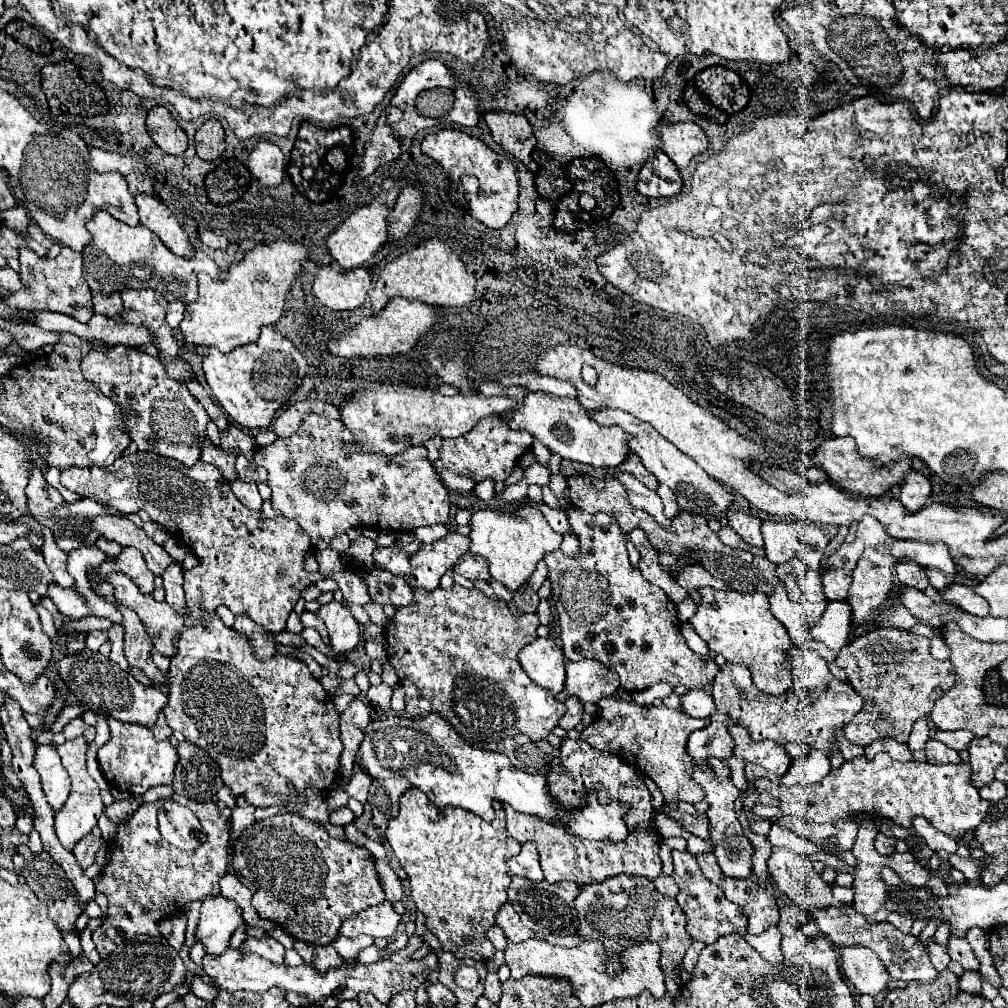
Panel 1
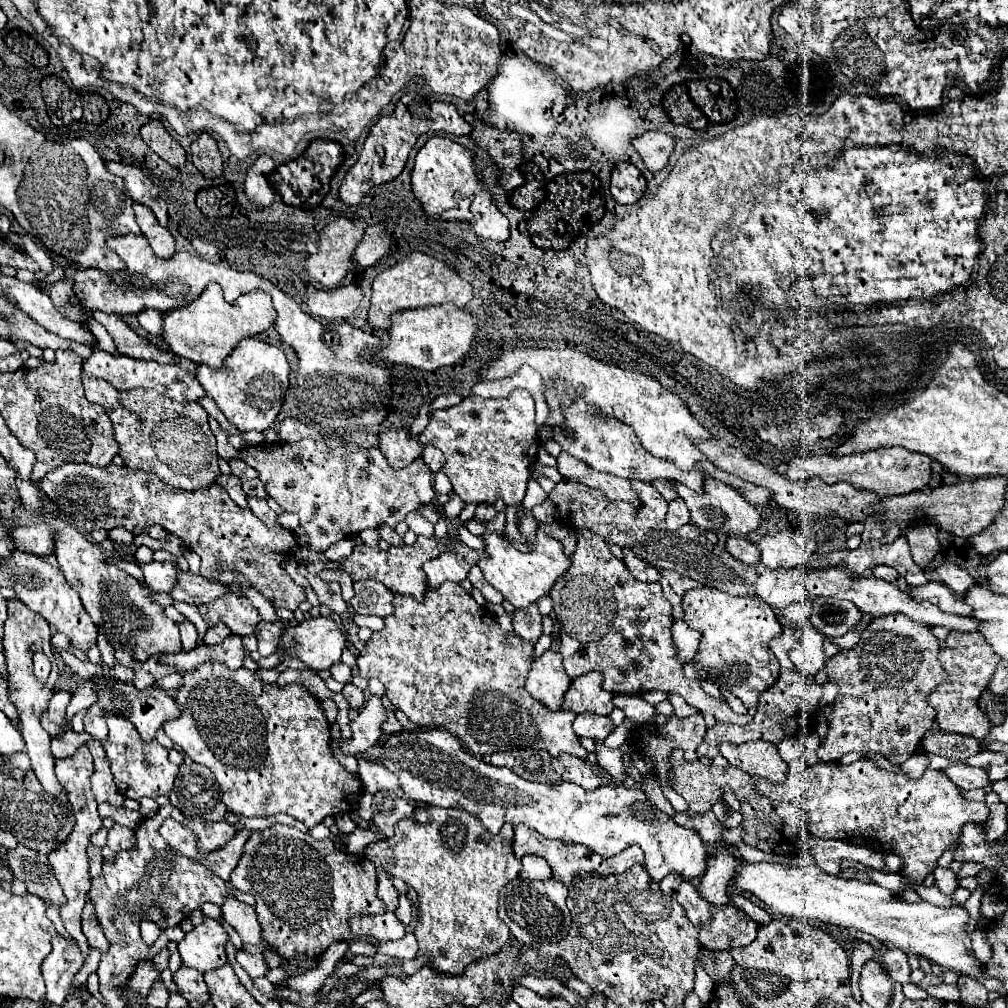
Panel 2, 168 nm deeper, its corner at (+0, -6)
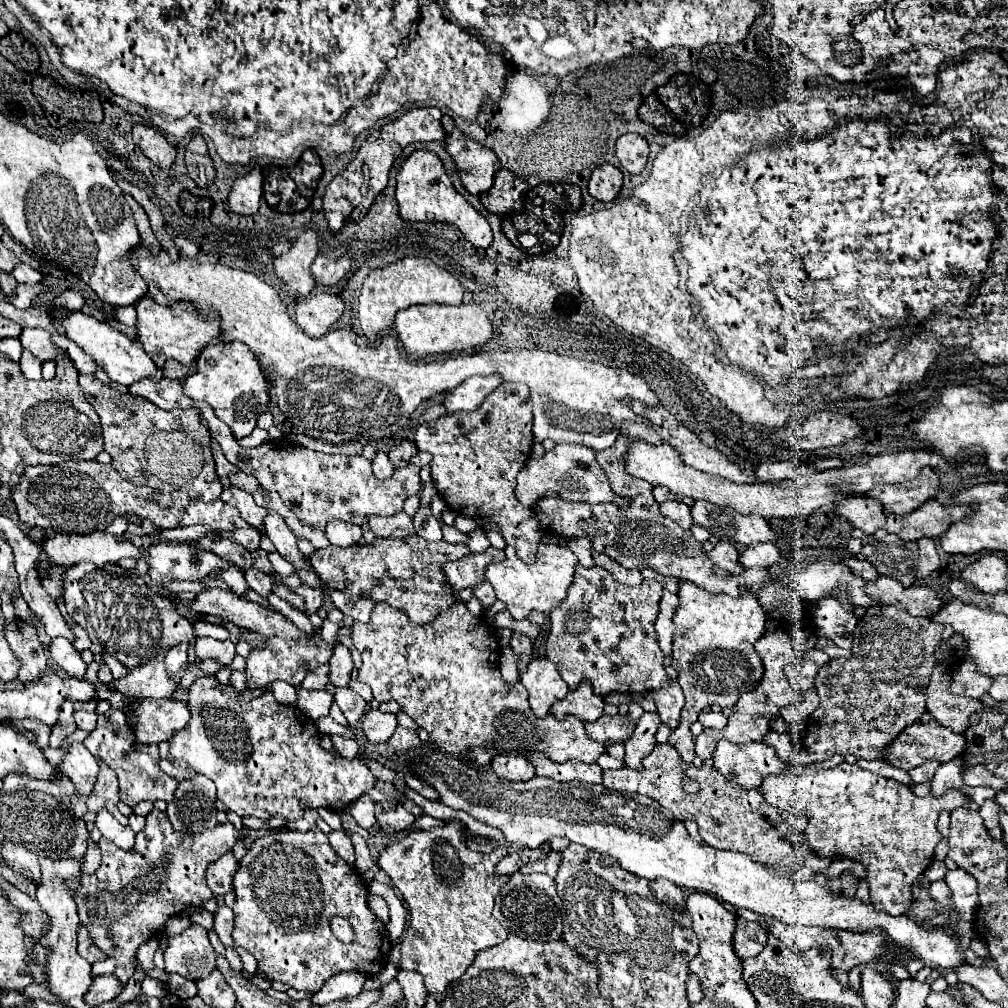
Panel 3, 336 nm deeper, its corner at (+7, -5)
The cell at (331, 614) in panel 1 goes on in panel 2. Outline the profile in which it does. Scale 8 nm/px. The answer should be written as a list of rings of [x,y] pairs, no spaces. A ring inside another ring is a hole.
[[[317,617],[317,619],[305,619],[301,625],[295,625],[289,631],[285,631],[279,641],[277,651],[285,653],[285,657],[303,661],[313,671],[325,671],[341,659],[343,647],[345,647],[345,637],[339,631],[337,623],[329,617]]]

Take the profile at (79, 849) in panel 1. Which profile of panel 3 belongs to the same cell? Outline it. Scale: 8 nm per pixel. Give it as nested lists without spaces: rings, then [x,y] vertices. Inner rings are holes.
[[[88,840],[88,852],[84,856],[84,864],[82,864],[82,872],[90,874],[100,866],[100,848],[94,840]]]

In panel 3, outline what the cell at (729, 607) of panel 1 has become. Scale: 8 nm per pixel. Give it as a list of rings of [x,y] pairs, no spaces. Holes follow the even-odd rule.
[[[680,582],[678,590],[678,608],[674,614],[674,662],[672,666],[678,672],[678,684],[684,690],[686,704],[682,708],[682,720],[676,730],[670,734],[670,744],[680,752],[680,756],[690,762],[694,758],[694,736],[690,732],[692,722],[696,722],[698,712],[708,702],[708,686],[716,684],[716,696],[720,698],[720,688],[724,686],[726,706],[736,706],[740,694],[750,692],[760,684],[764,674],[762,658],[754,650],[754,642],[766,634],[766,612],[760,610],[758,598],[740,588],[738,598],[730,598],[726,594],[712,594],[702,590],[692,582]]]

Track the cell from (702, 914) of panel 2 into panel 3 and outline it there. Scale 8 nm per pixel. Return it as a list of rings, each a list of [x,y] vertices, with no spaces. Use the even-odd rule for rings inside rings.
[[[742,918],[742,924],[738,924],[734,930],[732,946],[738,958],[748,958],[760,954],[766,940],[768,940],[768,932],[758,922],[750,922]]]

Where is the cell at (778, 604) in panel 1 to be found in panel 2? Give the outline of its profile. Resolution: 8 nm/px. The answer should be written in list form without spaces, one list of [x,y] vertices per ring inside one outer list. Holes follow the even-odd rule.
[[[807,629],[807,635],[801,637],[801,641],[791,649],[789,657],[795,665],[795,669],[803,677],[815,677],[819,669],[825,665],[825,653],[823,653],[823,635],[815,629]]]

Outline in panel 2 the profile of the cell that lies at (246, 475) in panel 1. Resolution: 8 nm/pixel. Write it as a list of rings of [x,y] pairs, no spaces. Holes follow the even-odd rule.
[[[245,481],[243,483],[243,491],[249,495],[249,497],[259,497],[259,499],[269,499],[269,493],[265,491],[263,483],[261,481]]]

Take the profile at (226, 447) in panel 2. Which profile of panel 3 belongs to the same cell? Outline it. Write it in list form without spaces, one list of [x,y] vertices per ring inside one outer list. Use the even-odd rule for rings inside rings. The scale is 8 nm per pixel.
[[[212,438],[212,454],[214,454],[214,460],[216,460],[216,472],[218,476],[230,476],[230,474],[236,474],[238,468],[228,464],[226,456],[220,452],[220,444],[216,444],[216,440]]]

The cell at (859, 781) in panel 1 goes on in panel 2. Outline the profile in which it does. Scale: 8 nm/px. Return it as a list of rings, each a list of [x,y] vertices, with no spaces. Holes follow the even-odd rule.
[[[803,759],[791,761],[789,769],[785,773],[783,783],[771,783],[767,779],[753,777],[755,785],[759,785],[759,793],[773,801],[787,801],[803,809],[809,817],[809,829],[819,839],[847,839],[855,845],[869,847],[873,851],[881,853],[895,853],[903,859],[903,865],[899,869],[899,875],[903,879],[903,887],[895,893],[899,895],[903,889],[911,889],[915,885],[921,885],[925,875],[933,873],[937,867],[937,859],[943,855],[945,849],[949,849],[951,841],[959,839],[961,827],[967,821],[985,823],[987,819],[987,805],[983,801],[967,801],[959,793],[959,787],[943,773],[943,771],[931,771],[925,773],[919,781],[911,781],[905,775],[889,773],[885,769],[879,769],[869,759],[859,759],[851,765],[841,763],[817,763],[807,765]]]

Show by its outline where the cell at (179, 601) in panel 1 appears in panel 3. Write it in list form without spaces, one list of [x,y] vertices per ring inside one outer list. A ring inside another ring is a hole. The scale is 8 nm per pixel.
[[[178,644],[178,646],[168,650],[164,664],[166,664],[166,670],[170,674],[176,674],[186,664],[186,660],[188,660],[188,644]]]

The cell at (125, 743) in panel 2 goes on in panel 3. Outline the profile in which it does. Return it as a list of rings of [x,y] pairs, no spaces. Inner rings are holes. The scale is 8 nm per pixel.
[[[110,708],[106,714],[98,716],[98,726],[94,732],[88,734],[84,740],[84,746],[92,752],[98,754],[118,776],[118,786],[120,786],[120,800],[128,806],[136,806],[140,800],[164,800],[170,802],[174,796],[174,790],[178,786],[178,780],[162,772],[158,766],[160,754],[156,744],[136,744],[132,728],[128,724],[126,714],[120,708]]]

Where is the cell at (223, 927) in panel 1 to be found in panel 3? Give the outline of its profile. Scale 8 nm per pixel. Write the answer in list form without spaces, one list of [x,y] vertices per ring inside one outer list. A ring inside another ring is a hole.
[[[190,926],[182,934],[168,938],[170,944],[164,952],[164,962],[166,962],[166,972],[176,972],[188,980],[200,980],[208,976],[216,968],[216,952],[208,940],[208,930],[202,926]]]

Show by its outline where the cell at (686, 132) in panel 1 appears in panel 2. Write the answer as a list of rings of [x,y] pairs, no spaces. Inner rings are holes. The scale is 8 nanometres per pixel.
[[[647,131],[633,139],[633,147],[649,171],[661,171],[673,153],[675,139],[661,131]]]

